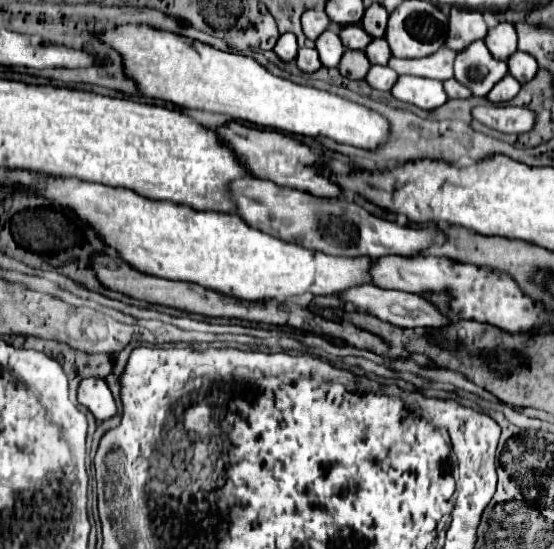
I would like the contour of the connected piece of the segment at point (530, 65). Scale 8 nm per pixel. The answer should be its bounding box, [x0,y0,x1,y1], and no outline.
[508,51,538,85]

